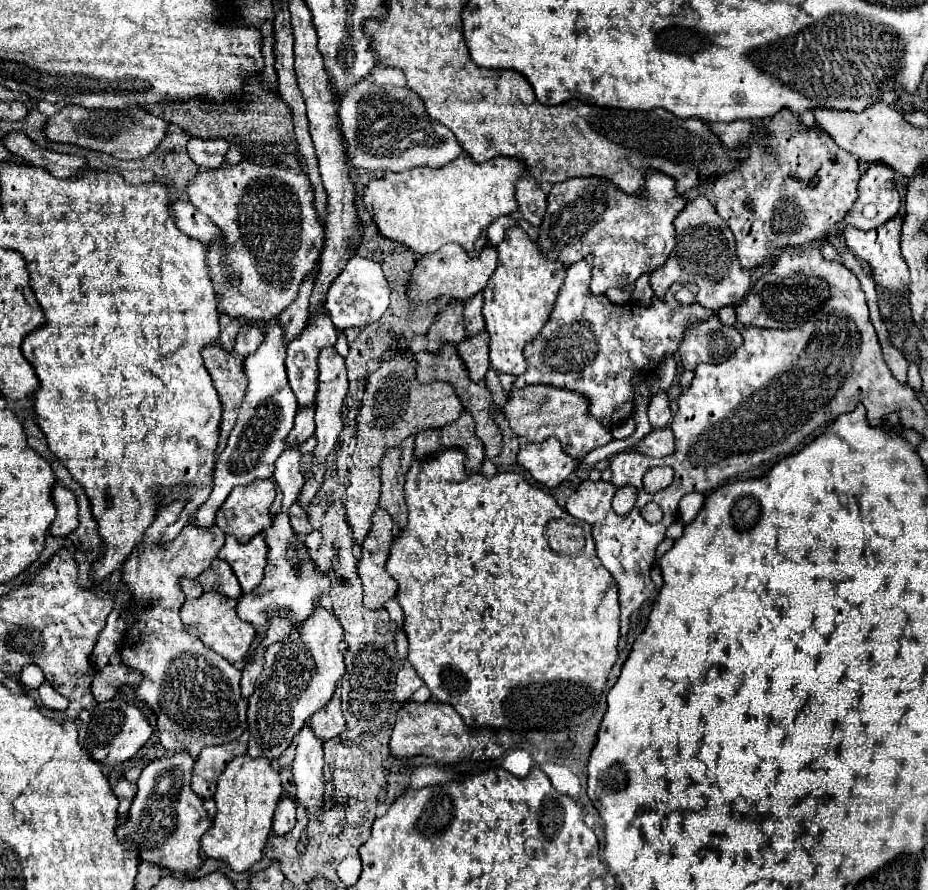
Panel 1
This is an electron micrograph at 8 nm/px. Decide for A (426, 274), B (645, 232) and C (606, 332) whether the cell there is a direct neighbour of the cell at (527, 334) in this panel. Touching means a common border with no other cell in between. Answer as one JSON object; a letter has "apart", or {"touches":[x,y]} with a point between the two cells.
{"A":{"touches":[494,269]},"B":{"touches":[548,257]},"C":{"touches":[543,326]}}

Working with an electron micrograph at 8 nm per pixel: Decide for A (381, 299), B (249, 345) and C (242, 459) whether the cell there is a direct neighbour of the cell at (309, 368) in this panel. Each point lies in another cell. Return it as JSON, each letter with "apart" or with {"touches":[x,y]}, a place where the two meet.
{"A":{"touches":[330,317]},"B":"apart","C":{"touches":[287,378]}}

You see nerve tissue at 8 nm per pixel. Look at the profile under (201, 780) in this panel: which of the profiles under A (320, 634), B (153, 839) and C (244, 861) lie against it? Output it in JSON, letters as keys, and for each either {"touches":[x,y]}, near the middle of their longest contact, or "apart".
{"A":{"touches":[247,742]},"B":{"touches":[190,783]},"C":{"touches":[223,770]}}

